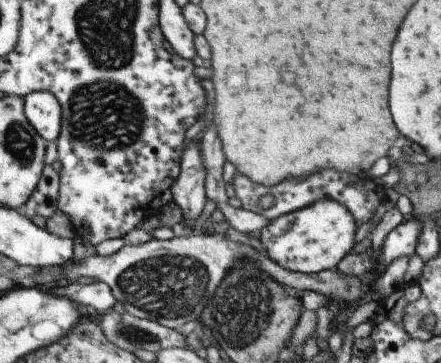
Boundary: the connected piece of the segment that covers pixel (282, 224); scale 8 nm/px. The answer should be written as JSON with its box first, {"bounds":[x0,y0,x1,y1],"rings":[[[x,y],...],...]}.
{"bounds":[258,200,356,273],"rings":[[[321,200],[303,209],[285,214],[268,223],[258,234],[267,255],[282,268],[294,272],[317,273],[332,269],[338,260],[350,252],[356,230],[354,216],[339,202]]]}

